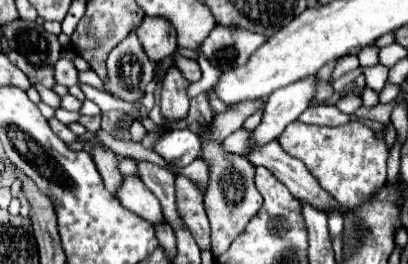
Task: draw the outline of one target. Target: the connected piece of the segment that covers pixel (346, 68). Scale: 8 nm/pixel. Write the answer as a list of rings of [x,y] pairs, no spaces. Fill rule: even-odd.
[[[344,56],[344,58],[340,58],[338,64],[336,64],[336,68],[334,68],[334,74],[332,74],[330,82],[334,82],[336,78],[340,78],[340,76],[344,76],[346,72],[352,72],[352,70],[356,70],[356,68],[358,68],[358,58],[356,58],[356,56]]]

